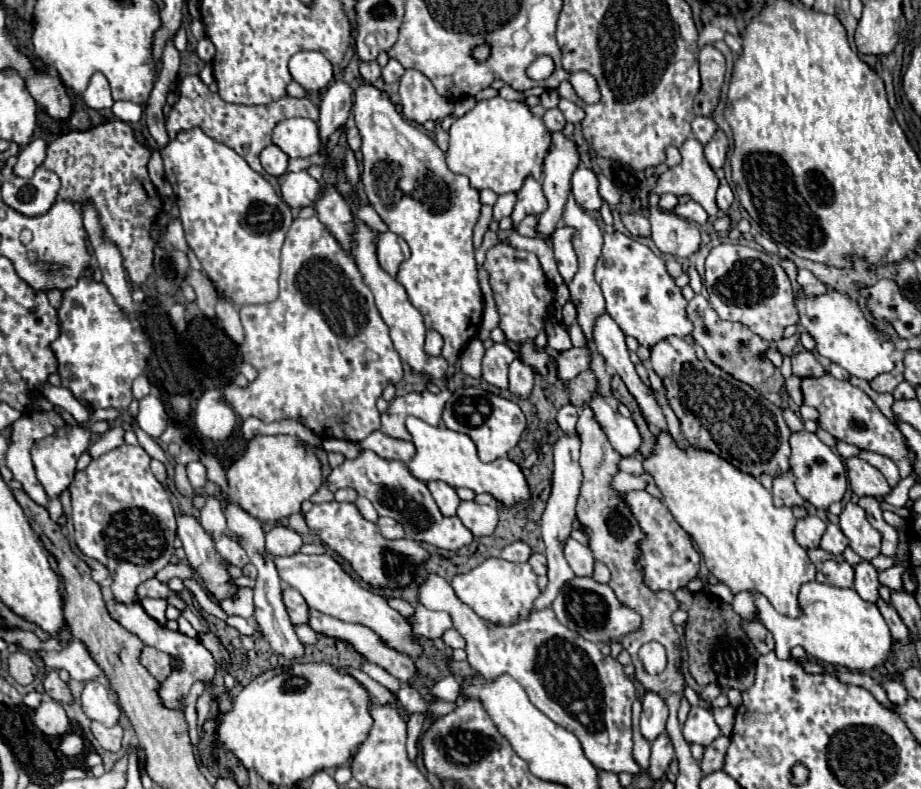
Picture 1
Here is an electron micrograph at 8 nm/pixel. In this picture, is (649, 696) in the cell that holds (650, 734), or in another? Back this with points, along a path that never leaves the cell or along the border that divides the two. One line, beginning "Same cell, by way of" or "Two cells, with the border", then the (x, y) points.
Same cell, by way of (656, 716)

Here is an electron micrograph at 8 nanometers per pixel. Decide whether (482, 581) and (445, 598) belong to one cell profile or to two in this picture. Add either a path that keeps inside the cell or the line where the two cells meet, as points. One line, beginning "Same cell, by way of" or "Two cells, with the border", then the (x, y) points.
Two cells, with the border (450, 583), (458, 599), (465, 603), (465, 606), (471, 607), (474, 613), (481, 618), (488, 619), (488, 621), (504, 627), (520, 621)

